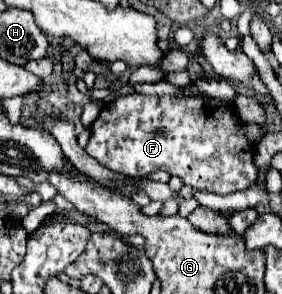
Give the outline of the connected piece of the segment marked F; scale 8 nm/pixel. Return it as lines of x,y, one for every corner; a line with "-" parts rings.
124,95
106,103
98,115
98,119
90,127
92,135
86,147
86,153
100,161
114,173
126,177
146,177
148,173
162,169
170,175
182,179
184,185
194,189
206,189
216,195
230,195
234,191
248,189
258,179
258,167
254,165
256,147
246,139
244,123
236,115
234,103
224,103
206,95

